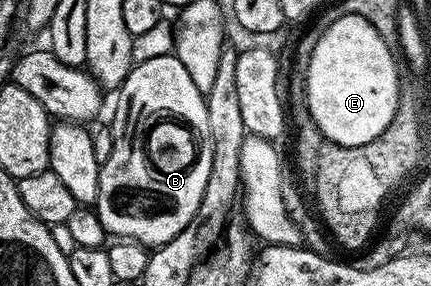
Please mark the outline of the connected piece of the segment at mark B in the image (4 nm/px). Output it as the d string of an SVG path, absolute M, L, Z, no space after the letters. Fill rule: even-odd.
M173 53L131 66L130 74L116 91L116 97L112 156L101 163L98 172L100 188L96 213L107 235L114 237L115 234L115 239L129 240L145 248L157 248L184 232L200 208L204 188L208 188L208 176L212 172L212 136L208 132L206 100L200 88L192 84L188 68L184 68Z

